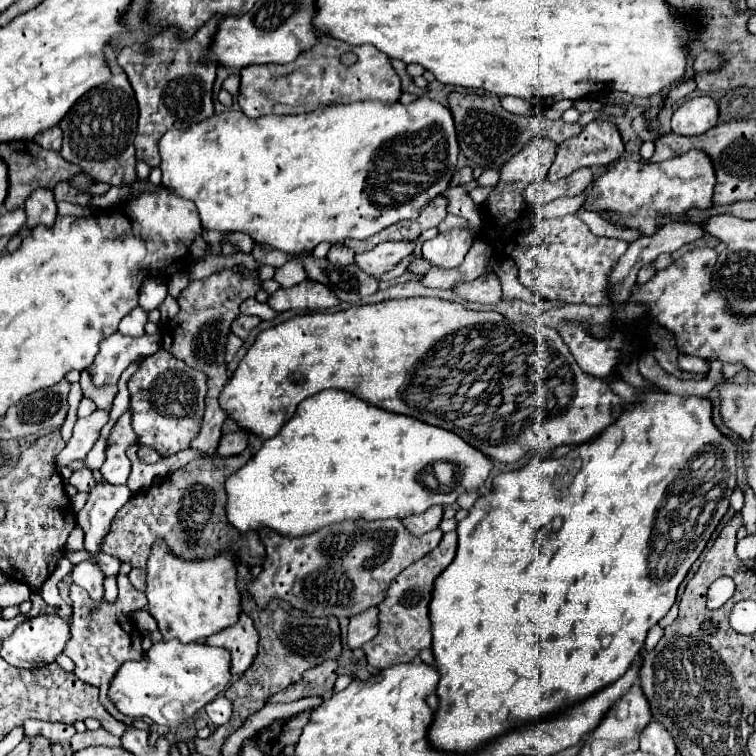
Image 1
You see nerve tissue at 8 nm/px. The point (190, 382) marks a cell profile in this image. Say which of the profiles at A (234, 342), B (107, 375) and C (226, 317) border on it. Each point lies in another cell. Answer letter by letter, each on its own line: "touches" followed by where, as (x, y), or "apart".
A: apart
B: touches (153, 353)
C: touches (206, 386)

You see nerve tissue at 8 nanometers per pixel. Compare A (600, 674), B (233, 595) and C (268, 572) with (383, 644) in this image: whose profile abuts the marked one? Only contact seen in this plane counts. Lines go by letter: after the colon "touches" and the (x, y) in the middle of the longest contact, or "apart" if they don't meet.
A: touches (433, 587)
B: apart
C: touches (407, 567)

